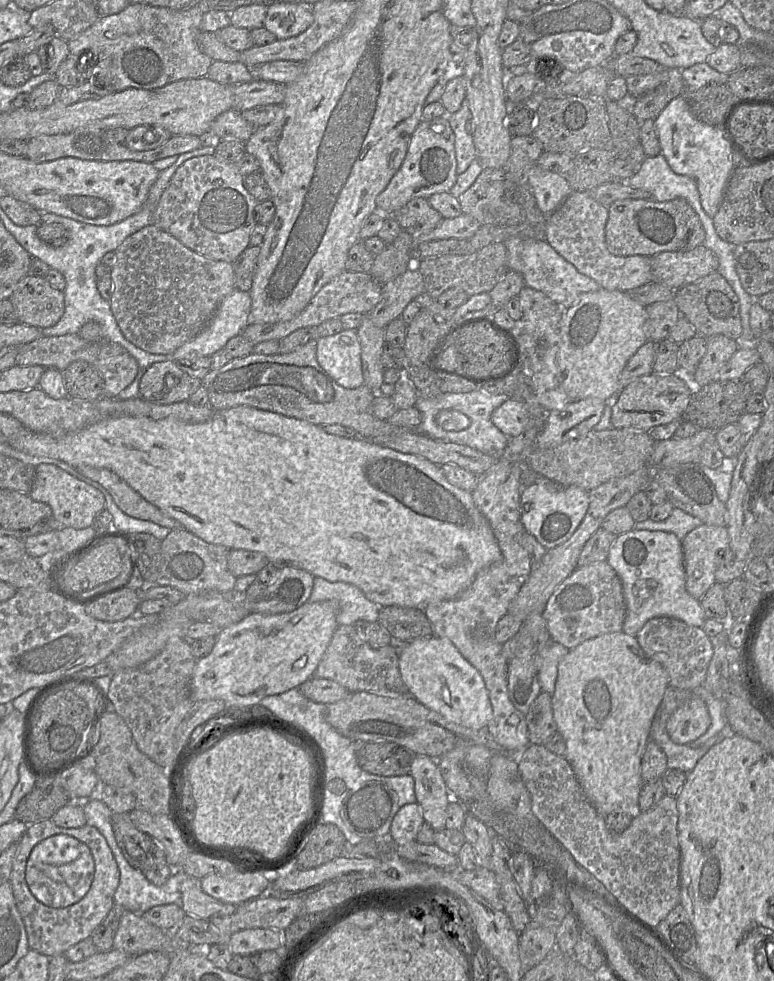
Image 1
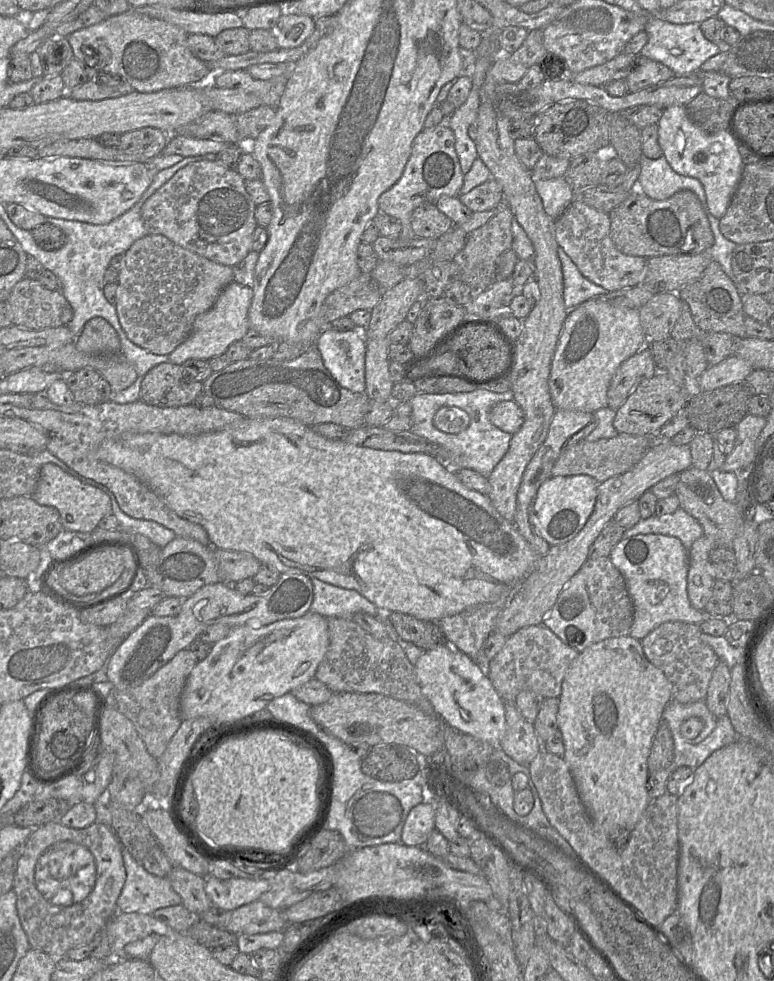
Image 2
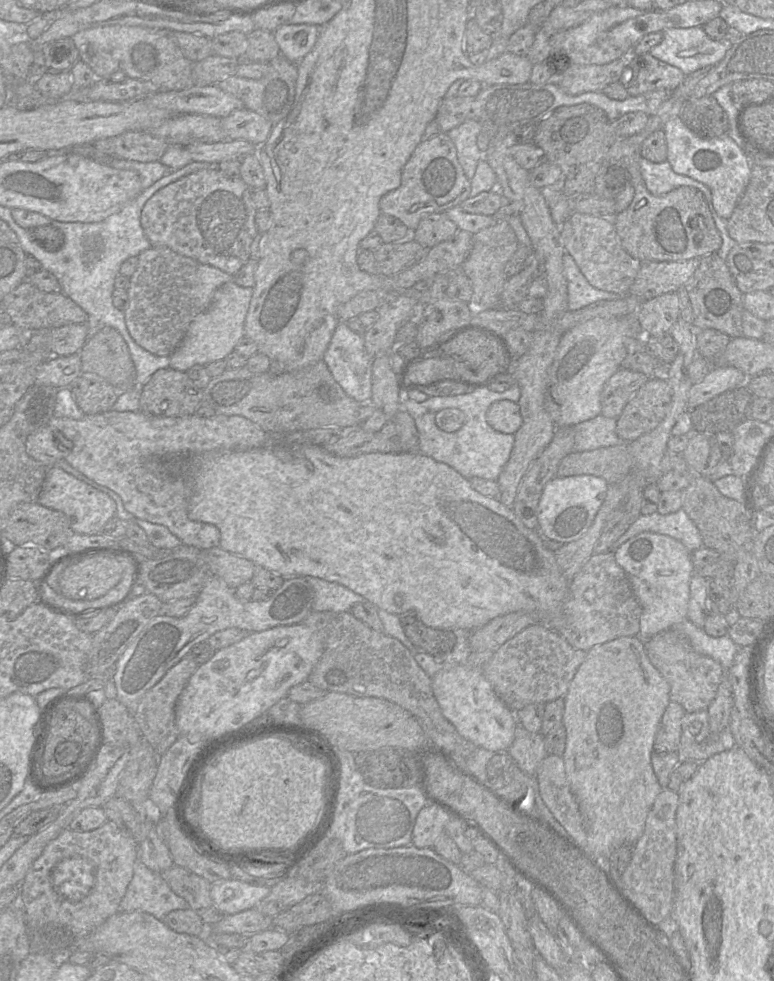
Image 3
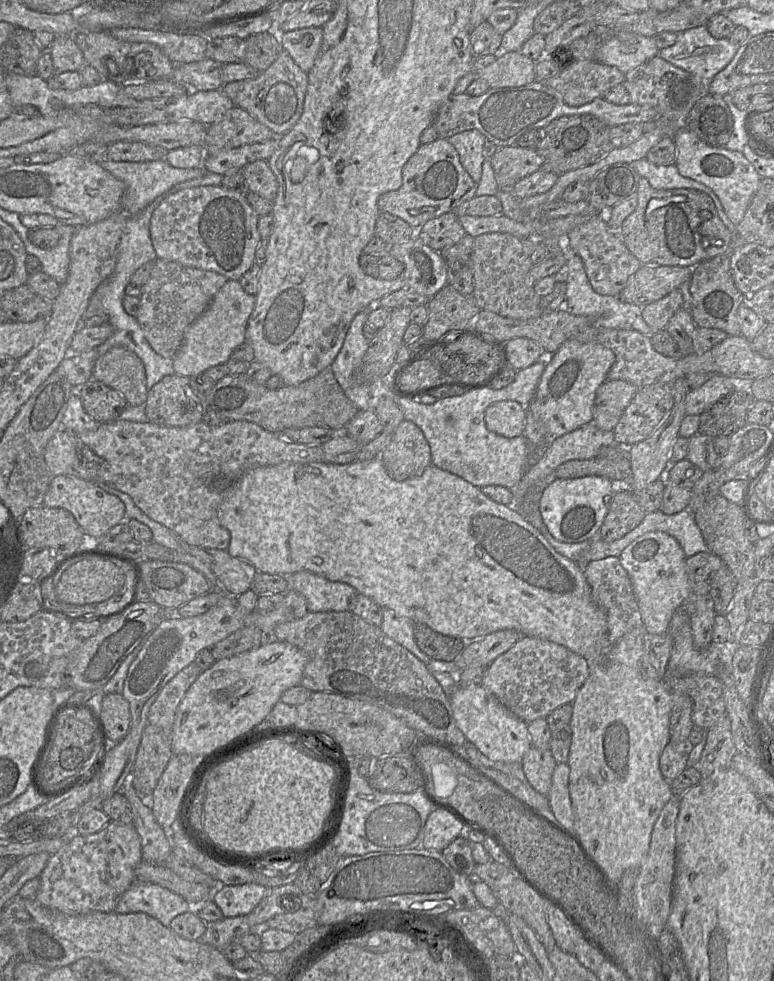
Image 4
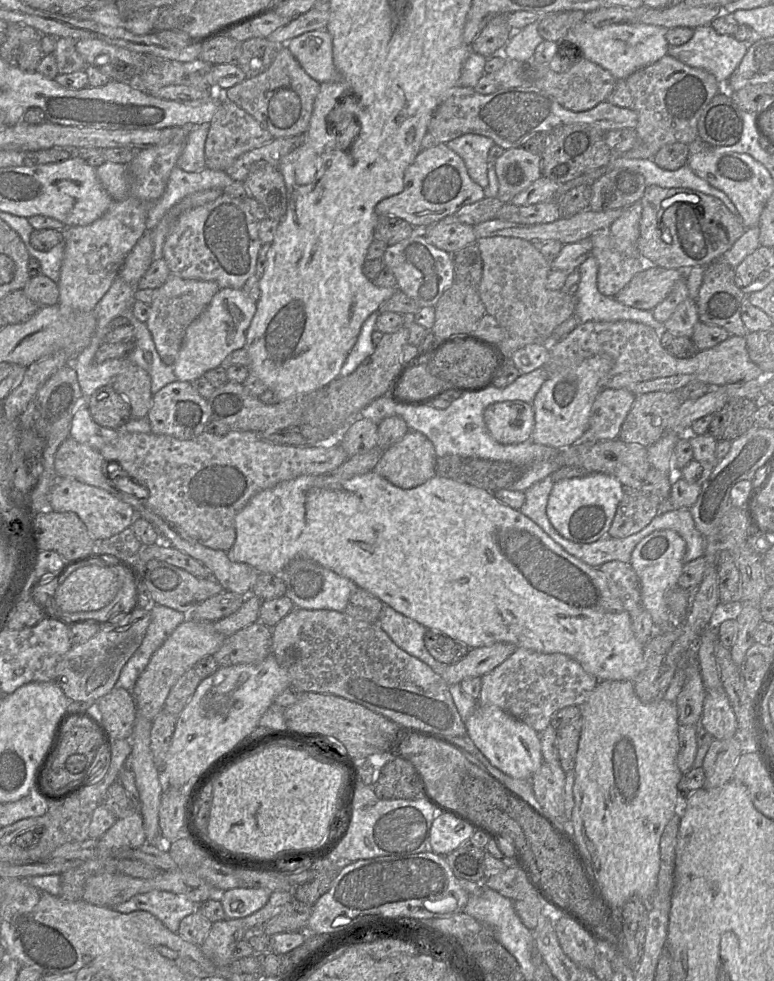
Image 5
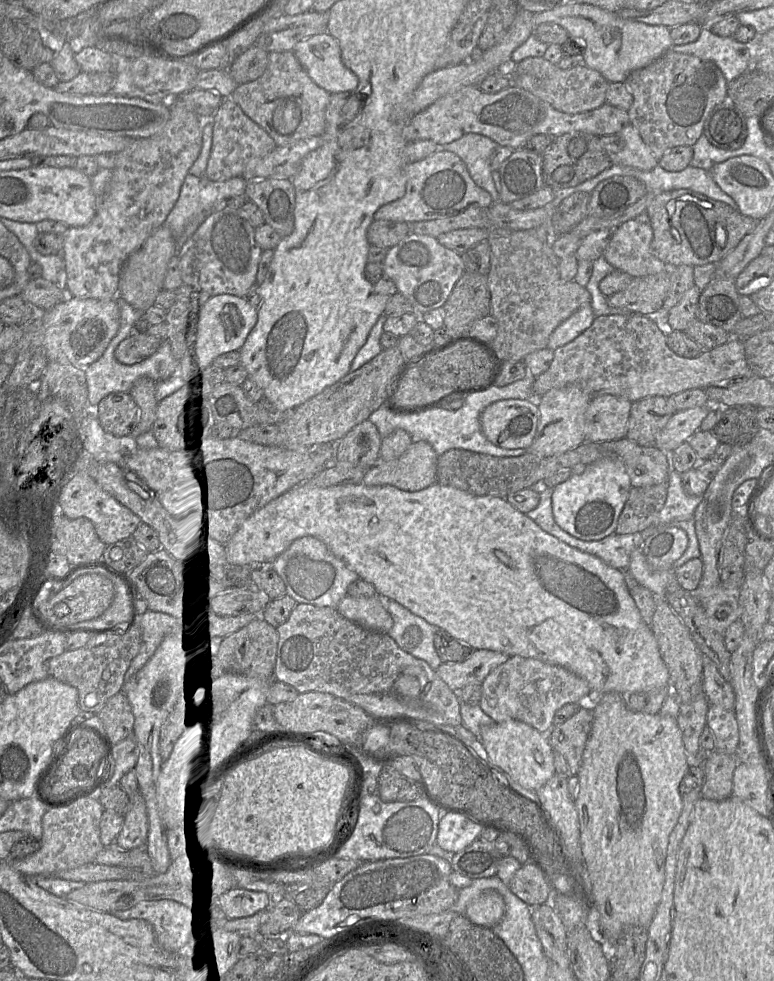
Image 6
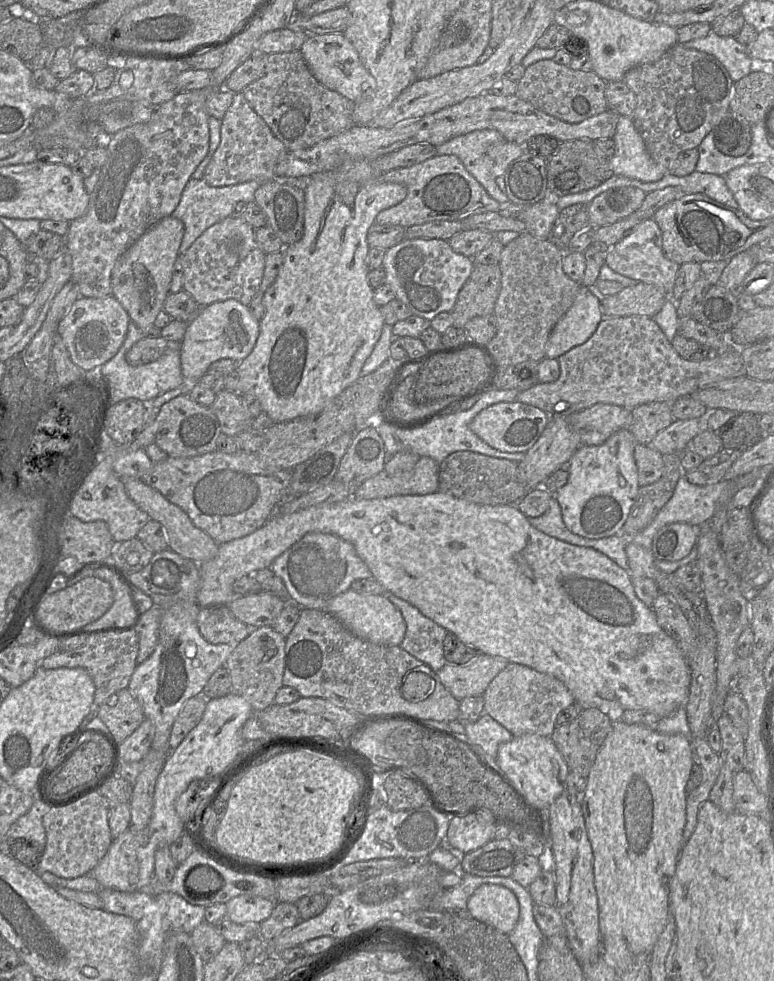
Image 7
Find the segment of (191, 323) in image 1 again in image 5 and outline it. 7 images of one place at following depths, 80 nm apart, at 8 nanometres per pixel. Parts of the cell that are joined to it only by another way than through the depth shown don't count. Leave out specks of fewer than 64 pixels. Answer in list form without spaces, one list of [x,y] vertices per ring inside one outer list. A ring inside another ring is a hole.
[[[170,272],[165,283],[152,291],[146,325],[165,364],[174,367],[186,329],[203,312],[219,289],[215,281],[184,279]]]

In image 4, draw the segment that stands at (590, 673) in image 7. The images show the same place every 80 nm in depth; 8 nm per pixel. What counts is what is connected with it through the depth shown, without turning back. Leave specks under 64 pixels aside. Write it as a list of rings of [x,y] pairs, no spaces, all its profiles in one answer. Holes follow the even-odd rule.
[[[380,457],[347,464],[282,463],[257,467],[247,471],[229,490],[219,507],[218,518],[231,536],[227,552],[233,557],[250,562],[257,572],[291,575],[309,571],[331,581],[349,584],[379,606],[391,609],[396,615],[409,618],[415,623],[423,623],[443,635],[469,642],[499,630],[514,630],[521,636],[537,637],[568,648],[585,658],[590,670],[591,665],[600,664],[613,645],[608,637],[606,615],[592,600],[583,566],[557,552],[541,532],[527,522],[512,505],[496,503],[484,495],[479,487],[434,464],[428,466],[422,475],[400,482],[390,477]]]

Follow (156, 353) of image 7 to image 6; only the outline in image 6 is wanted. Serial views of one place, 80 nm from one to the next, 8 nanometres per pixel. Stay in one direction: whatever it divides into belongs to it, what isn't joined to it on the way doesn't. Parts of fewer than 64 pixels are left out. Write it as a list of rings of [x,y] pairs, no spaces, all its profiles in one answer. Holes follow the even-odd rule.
[[[143,317],[136,323],[138,330],[121,341],[115,349],[115,357],[122,364],[139,363],[156,353],[160,347],[161,339],[144,333],[149,325]]]

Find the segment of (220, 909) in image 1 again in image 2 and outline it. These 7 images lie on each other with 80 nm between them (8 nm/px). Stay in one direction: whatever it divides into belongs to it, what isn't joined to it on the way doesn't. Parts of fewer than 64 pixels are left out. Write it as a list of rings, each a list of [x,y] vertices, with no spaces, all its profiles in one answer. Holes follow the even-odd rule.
[[[173,867],[168,875],[172,888],[181,897],[182,905],[190,912],[200,915],[213,907],[205,892],[206,878],[188,870]]]

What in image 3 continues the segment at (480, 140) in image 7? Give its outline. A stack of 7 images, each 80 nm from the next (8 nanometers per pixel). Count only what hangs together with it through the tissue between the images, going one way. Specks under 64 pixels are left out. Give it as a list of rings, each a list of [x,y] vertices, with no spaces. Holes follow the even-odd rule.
[[[467,120],[447,133],[456,147],[458,161],[469,180],[474,177],[477,165],[483,159],[483,152],[477,146],[481,131],[479,122]]]

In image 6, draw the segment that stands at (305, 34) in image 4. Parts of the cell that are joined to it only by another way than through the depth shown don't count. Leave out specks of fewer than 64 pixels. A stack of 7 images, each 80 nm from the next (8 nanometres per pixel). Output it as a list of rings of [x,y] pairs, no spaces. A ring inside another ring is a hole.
[[[328,31],[300,41],[293,53],[309,77],[330,94],[356,93],[359,79],[343,63],[339,42]]]

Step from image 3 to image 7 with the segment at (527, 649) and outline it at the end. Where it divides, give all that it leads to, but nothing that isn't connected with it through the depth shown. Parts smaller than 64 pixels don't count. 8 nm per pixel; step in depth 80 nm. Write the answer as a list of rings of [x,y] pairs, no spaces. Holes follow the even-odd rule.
[[[511,662],[490,682],[483,698],[484,711],[513,736],[537,733],[551,737],[560,712],[575,703],[571,691],[558,678]]]

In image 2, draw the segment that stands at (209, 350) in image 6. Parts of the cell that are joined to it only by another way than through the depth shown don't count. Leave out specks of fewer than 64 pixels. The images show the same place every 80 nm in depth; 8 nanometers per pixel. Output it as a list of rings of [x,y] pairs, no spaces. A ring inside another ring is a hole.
[[[232,281],[223,288],[214,305],[194,320],[189,336],[168,355],[169,362],[182,365],[190,359],[210,360],[226,353],[228,347],[243,339],[249,330],[248,313],[253,298],[253,287]]]

